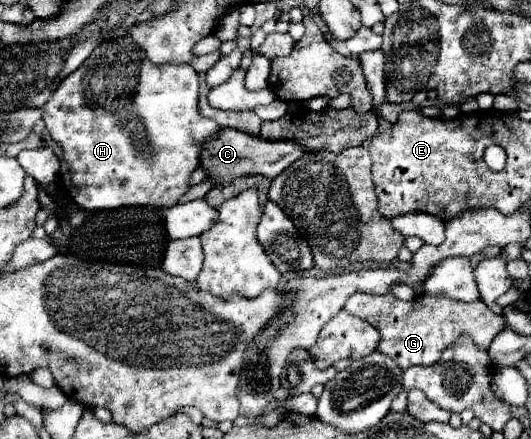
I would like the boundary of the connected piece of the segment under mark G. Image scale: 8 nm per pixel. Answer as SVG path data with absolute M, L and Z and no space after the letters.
M355 293L347 299L345 311L351 315L357 315L371 323L379 335L381 341L377 345L377 351L391 357L401 371L413 365L433 365L441 359L443 349L457 339L457 335L469 333L473 335L475 343L479 347L489 347L497 331L503 329L503 317L491 311L483 301L463 303L453 299L441 299L431 295L419 295L411 301L401 301L395 295L369 295L369 293Z

